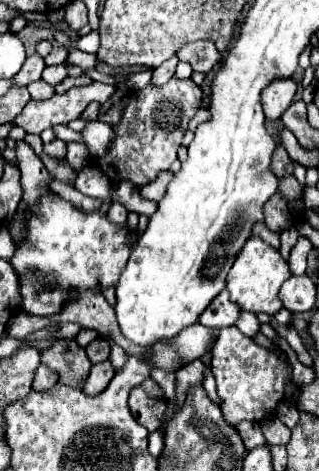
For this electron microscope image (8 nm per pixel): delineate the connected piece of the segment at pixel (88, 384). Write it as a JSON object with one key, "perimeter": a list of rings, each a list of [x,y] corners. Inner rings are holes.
{"perimeter":[[[111,361],[95,363],[95,365],[91,367],[91,373],[89,373],[87,381],[85,381],[83,391],[85,391],[87,395],[97,395],[97,393],[101,393],[101,391],[109,385],[109,381],[113,379],[113,375],[115,375],[115,369],[113,369]]]}

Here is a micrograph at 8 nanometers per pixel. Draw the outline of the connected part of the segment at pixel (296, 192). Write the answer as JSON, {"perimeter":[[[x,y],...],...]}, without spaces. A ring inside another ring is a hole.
{"perimeter":[[[287,175],[287,177],[279,177],[279,193],[287,195],[289,201],[293,201],[293,199],[303,195],[303,189],[293,175]]]}

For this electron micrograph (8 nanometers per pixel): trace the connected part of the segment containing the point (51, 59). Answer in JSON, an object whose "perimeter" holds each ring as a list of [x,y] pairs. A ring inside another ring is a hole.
{"perimeter":[[[65,47],[53,48],[50,54],[44,58],[46,66],[59,65],[65,62],[68,57],[69,50]]]}

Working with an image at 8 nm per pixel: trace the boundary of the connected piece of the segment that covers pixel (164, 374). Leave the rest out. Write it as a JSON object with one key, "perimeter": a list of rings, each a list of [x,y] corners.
{"perimeter":[[[151,369],[151,377],[157,381],[157,385],[165,391],[167,401],[175,401],[175,371],[165,369]]]}

